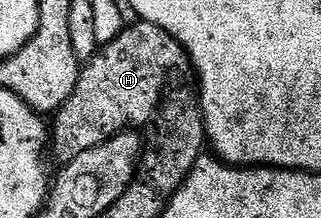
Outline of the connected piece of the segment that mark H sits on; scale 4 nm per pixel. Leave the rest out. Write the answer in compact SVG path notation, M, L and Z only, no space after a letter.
M152 22L133 23L125 25L120 35L101 45L96 55L81 65L74 93L51 119L50 150L56 153L57 163L74 160L116 134L147 126L166 93L168 74L189 69L188 54L170 32Z

